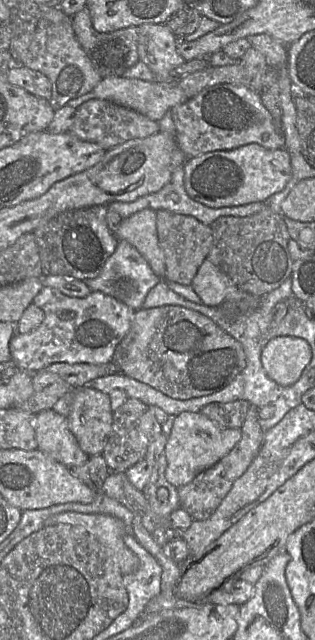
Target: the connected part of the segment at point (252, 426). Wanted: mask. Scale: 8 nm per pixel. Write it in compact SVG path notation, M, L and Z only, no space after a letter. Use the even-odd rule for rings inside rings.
M250 404L246 418L241 426L241 438L233 449L215 465L198 473L188 484L177 488L179 506L183 508L193 520L209 518L217 509L221 501L230 491L234 481L249 467L258 454L263 443L263 431L259 425L259 408Z

